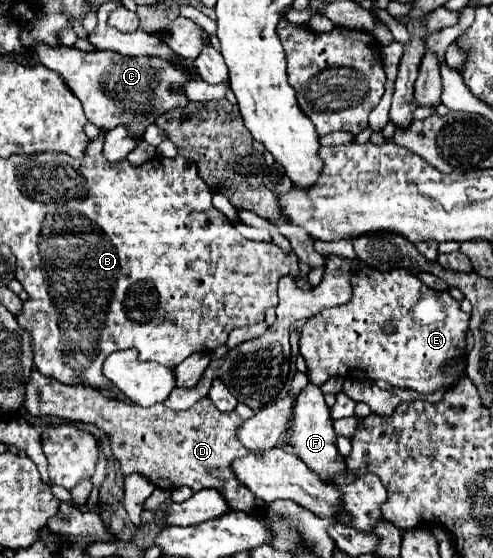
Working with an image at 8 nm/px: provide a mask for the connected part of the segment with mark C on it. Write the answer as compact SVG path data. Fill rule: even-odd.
M36 46L34 62L42 62L50 70L62 74L68 82L70 90L82 100L86 118L98 126L112 130L118 124L126 126L128 134L134 140L140 140L150 116L160 116L172 108L184 108L188 98L184 94L184 86L192 80L188 70L172 60L156 58L156 56L122 56L112 50L98 50L98 52L82 52L76 48L50 48L50 46ZM132 116L146 116L144 120L134 120Z

